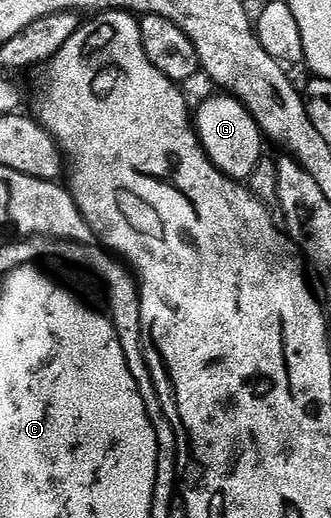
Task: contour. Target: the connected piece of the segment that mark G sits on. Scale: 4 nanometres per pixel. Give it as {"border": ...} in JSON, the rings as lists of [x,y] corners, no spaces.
{"border":[[[218,94],[205,100],[198,109],[196,106],[194,128],[212,164],[233,180],[245,181],[247,177],[254,176],[256,168],[263,161],[265,137],[257,120],[240,100],[232,94]]]}

